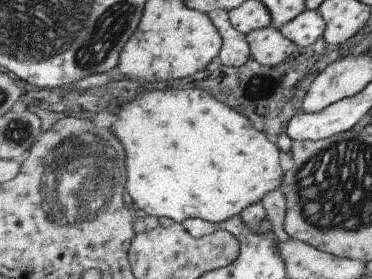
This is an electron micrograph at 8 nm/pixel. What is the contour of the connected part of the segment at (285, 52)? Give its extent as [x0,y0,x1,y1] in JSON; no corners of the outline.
[247,26,298,67]

